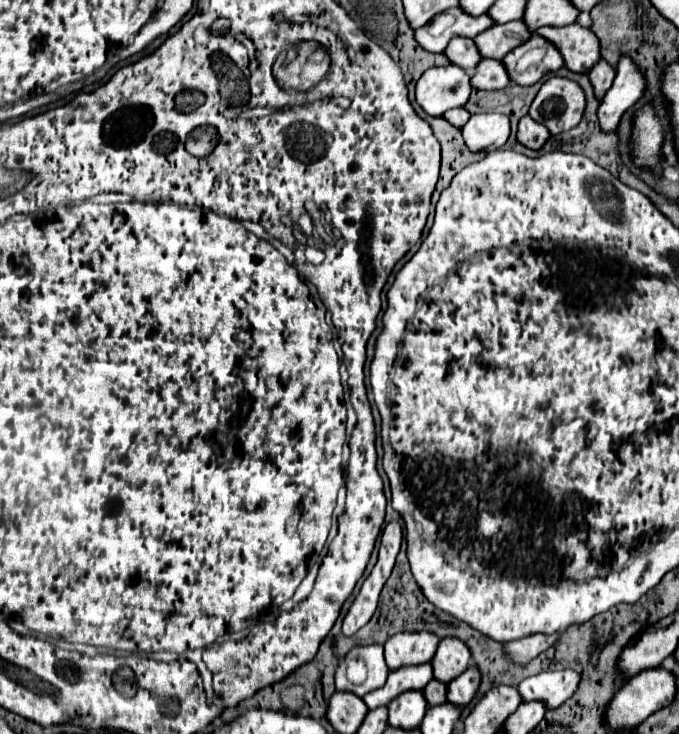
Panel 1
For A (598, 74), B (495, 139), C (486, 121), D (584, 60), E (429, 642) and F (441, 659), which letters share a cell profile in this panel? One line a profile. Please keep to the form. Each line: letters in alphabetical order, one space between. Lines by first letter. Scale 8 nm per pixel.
A
B C
D
E
F

